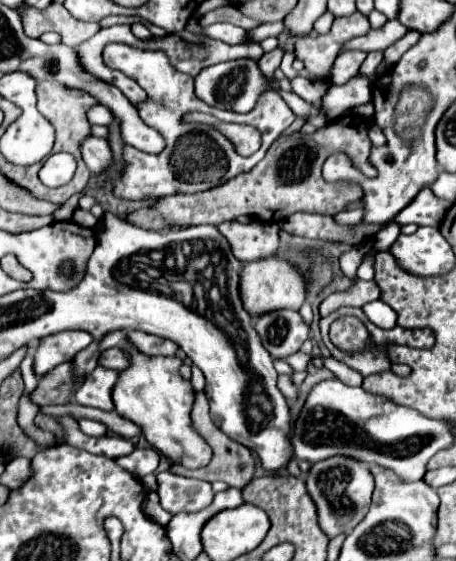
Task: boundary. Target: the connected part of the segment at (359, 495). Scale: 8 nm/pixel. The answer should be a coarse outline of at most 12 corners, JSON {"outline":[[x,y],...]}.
{"outline":[[353,457],[311,465],[307,491],[333,539],[369,511],[373,475]]}

